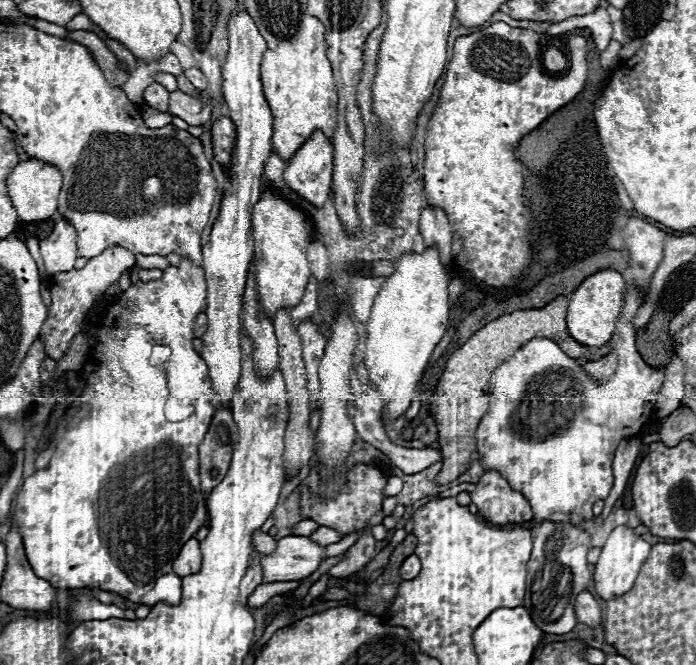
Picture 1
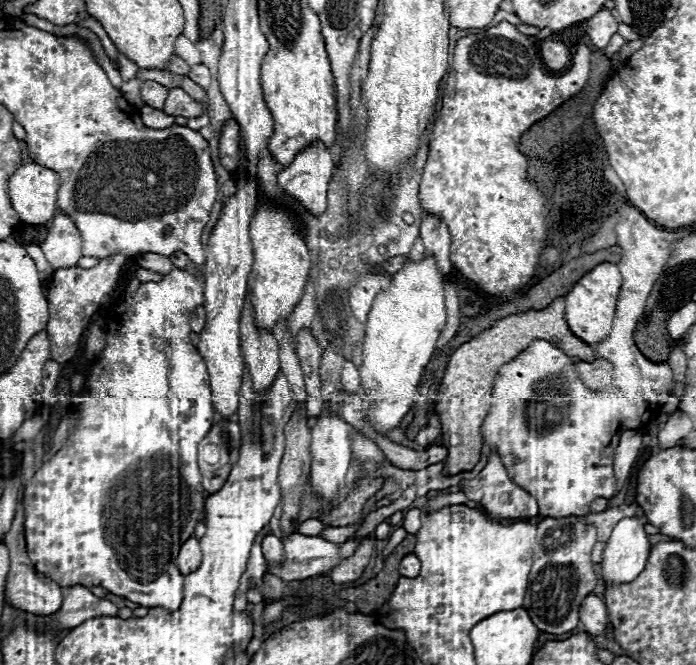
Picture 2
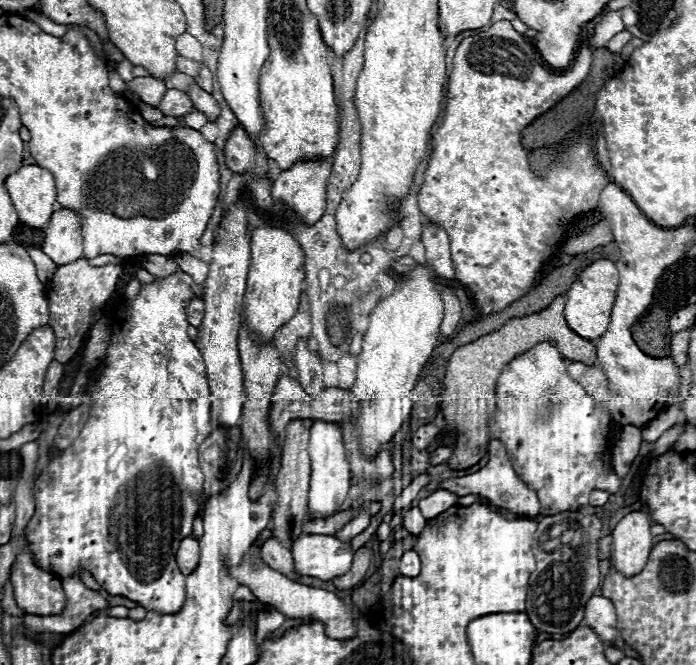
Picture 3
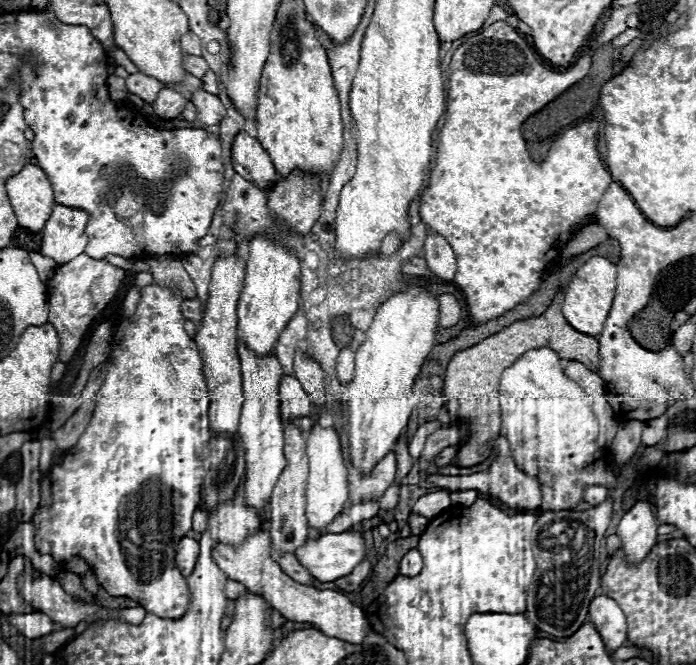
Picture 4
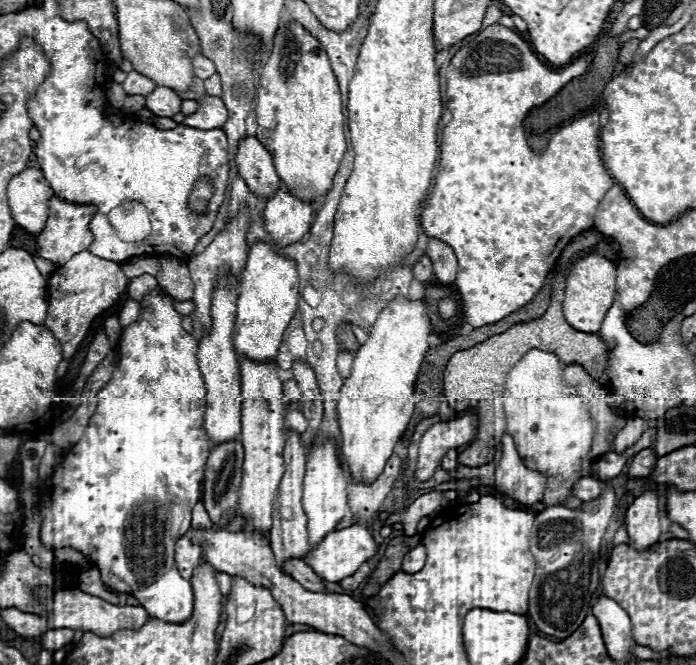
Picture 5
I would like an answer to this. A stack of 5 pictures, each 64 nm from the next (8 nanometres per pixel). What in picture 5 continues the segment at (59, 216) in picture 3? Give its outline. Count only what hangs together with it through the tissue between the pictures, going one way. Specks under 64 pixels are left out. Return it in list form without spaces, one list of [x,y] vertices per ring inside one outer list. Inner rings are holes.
[[[56,196],[50,198],[48,202],[50,208],[50,216],[46,222],[46,228],[38,234],[38,254],[58,266],[62,266],[64,262],[68,262],[74,254],[88,250],[94,242],[94,236],[90,232],[90,220],[96,214],[96,206],[92,204],[72,204],[72,202],[64,202]]]

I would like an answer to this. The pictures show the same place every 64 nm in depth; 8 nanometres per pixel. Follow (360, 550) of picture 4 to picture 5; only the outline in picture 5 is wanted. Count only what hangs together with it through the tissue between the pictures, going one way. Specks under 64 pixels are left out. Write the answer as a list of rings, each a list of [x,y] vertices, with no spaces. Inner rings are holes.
[[[354,524],[350,528],[344,530],[334,530],[332,534],[328,534],[318,548],[314,548],[304,560],[316,570],[316,574],[320,574],[320,578],[324,578],[326,582],[340,582],[348,576],[352,576],[362,564],[366,564],[370,558],[374,558],[378,554],[378,544],[374,542],[370,530],[366,528],[366,524]]]

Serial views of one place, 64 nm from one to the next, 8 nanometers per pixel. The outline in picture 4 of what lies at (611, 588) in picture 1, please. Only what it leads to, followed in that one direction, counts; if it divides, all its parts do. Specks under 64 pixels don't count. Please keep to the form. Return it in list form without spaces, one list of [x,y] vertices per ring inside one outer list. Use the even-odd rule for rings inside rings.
[[[648,498],[638,500],[620,520],[616,534],[622,538],[620,548],[626,552],[628,562],[640,562],[656,544],[658,536],[654,504]]]

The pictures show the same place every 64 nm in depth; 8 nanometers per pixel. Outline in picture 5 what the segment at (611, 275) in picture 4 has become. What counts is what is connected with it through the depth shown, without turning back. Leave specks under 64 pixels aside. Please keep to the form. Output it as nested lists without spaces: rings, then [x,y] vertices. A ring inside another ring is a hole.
[[[590,254],[574,264],[566,278],[566,296],[564,296],[564,316],[572,328],[586,334],[596,334],[606,312],[612,306],[616,294],[616,266],[598,254]]]

